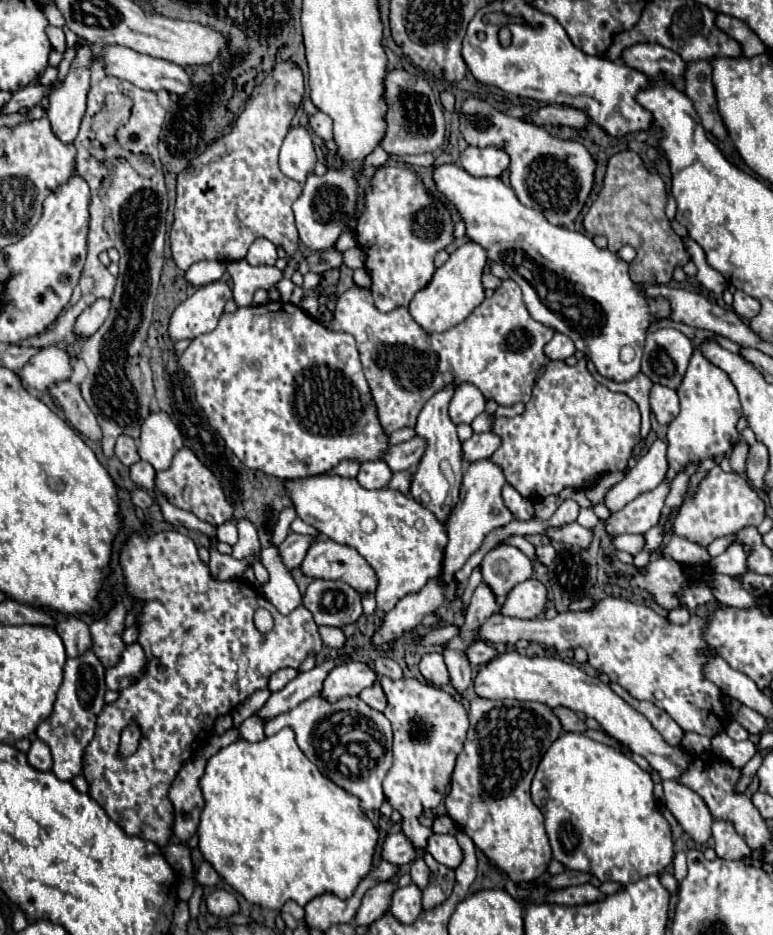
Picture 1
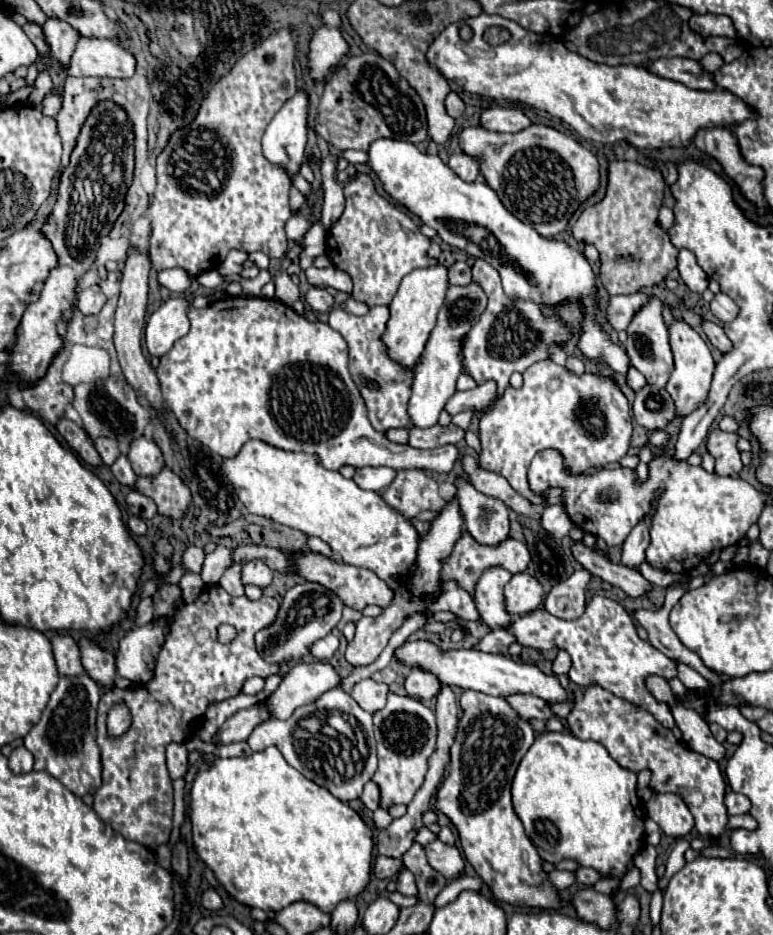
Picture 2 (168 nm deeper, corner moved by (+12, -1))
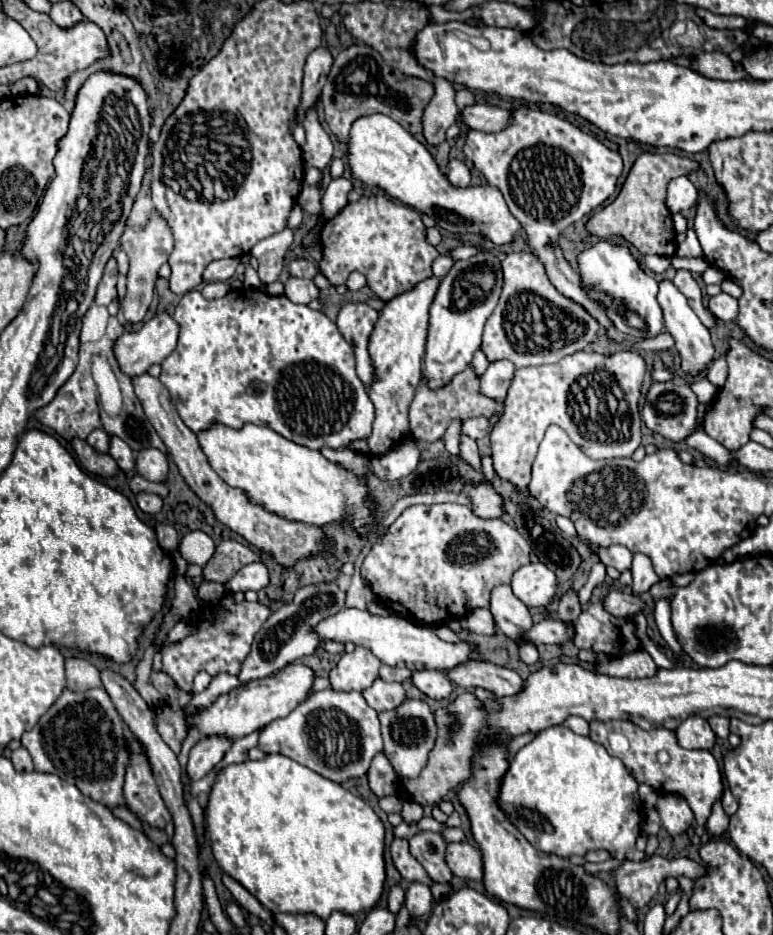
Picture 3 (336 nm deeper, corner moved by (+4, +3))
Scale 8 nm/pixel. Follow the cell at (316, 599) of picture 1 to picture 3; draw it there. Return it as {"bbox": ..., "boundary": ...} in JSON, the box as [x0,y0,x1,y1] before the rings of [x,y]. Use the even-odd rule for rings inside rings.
{"bbox":[236,583,346,681],"boundary":[[[318,583],[318,585],[300,587],[294,595],[294,601],[286,603],[276,613],[272,613],[262,625],[262,629],[256,633],[250,655],[244,659],[240,673],[236,677],[240,681],[262,679],[262,677],[272,675],[274,671],[284,669],[288,663],[314,653],[320,641],[316,641],[316,633],[312,633],[312,625],[344,609],[344,599],[346,599],[346,593],[336,583]]]}

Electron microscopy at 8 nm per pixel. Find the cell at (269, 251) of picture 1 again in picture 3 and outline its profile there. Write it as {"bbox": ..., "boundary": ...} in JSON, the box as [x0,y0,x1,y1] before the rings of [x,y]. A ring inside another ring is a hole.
{"bbox":[202,257,240,283],"boundary":[[[238,257],[212,261],[212,263],[206,265],[206,269],[202,273],[202,281],[206,281],[206,283],[210,283],[210,281],[228,281],[234,275],[238,263],[240,263]]]}

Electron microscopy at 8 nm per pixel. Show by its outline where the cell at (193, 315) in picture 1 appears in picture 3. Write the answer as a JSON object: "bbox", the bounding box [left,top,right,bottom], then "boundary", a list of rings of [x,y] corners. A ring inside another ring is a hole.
{"bbox":[114,313,178,379],"boundary":[[[158,313],[152,321],[144,323],[140,331],[122,333],[114,345],[114,357],[118,367],[130,379],[148,371],[150,365],[162,363],[168,353],[176,347],[178,325],[172,321],[172,315]]]}

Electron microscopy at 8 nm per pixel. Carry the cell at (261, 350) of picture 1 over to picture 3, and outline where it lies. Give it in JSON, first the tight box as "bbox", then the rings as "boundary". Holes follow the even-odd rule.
{"bbox":[160,289,374,449],"boundary":[[[232,289],[226,297],[222,299],[214,299],[208,301],[202,297],[200,291],[188,291],[180,303],[174,309],[172,319],[178,323],[180,333],[178,333],[178,343],[176,349],[162,361],[162,373],[160,373],[160,381],[162,385],[170,391],[172,403],[176,405],[178,415],[182,417],[182,421],[192,429],[192,431],[202,431],[208,429],[208,425],[212,425],[214,421],[224,423],[228,427],[240,429],[244,423],[254,423],[254,425],[266,425],[270,429],[274,429],[276,433],[280,433],[282,437],[310,447],[310,449],[320,449],[320,447],[330,447],[330,449],[340,449],[346,447],[350,441],[360,439],[360,437],[368,437],[372,421],[374,421],[374,405],[366,393],[364,383],[358,379],[356,369],[354,369],[354,353],[352,353],[352,345],[342,337],[342,333],[338,331],[336,323],[330,321],[322,311],[314,311],[308,305],[296,305],[292,303],[286,295],[278,295],[272,297],[260,289]]]}

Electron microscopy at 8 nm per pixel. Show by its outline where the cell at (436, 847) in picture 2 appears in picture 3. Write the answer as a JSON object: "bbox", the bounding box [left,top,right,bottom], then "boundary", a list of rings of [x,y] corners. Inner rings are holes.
{"bbox":[446,843,482,881],"boundary":[[[450,843],[446,861],[456,877],[472,881],[482,879],[482,855],[480,849],[472,847],[470,843]]]}

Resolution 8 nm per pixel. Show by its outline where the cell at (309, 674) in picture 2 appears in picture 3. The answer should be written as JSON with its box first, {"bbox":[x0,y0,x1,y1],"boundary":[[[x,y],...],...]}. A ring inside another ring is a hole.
{"bbox":[186,665,314,741],"boundary":[[[288,665],[278,675],[270,675],[264,679],[248,681],[242,687],[232,689],[230,693],[220,695],[210,707],[198,709],[194,713],[186,713],[186,727],[196,727],[202,735],[220,735],[228,741],[242,739],[244,735],[250,735],[252,731],[258,731],[272,723],[278,717],[286,717],[298,703],[302,703],[308,697],[308,691],[312,687],[314,673],[306,665]]]}

